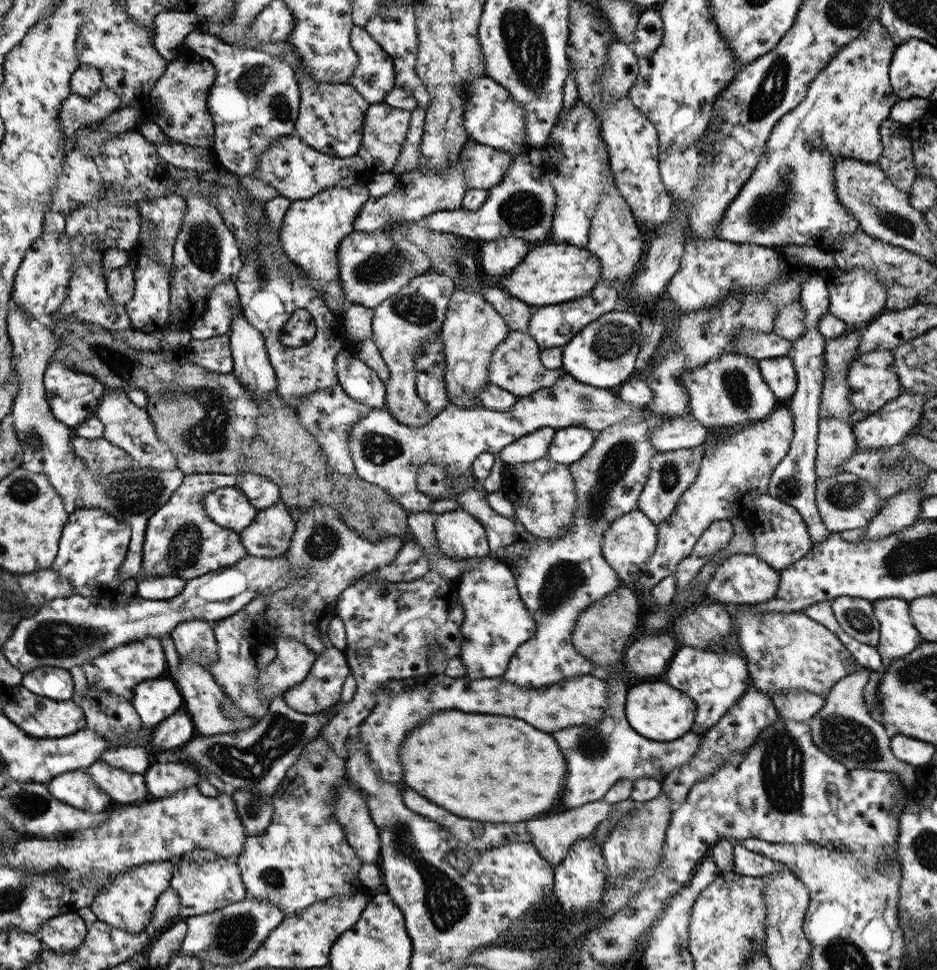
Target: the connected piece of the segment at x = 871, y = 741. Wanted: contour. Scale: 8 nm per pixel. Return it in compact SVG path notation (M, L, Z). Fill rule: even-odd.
M858 671L849 674L825 693L826 704L818 710L816 716L807 721L812 733L812 743L816 743L822 752L843 765L846 769L869 769L899 774L906 789L921 790L916 767L904 764L891 751L891 739L882 722L874 720L864 703L863 686L869 681L870 671Z

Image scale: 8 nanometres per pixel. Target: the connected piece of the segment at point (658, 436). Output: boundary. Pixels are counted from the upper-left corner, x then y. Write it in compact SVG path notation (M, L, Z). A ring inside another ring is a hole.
M672 417L654 427L651 441L657 452L674 451L698 447L706 440L708 432L709 429L694 417Z

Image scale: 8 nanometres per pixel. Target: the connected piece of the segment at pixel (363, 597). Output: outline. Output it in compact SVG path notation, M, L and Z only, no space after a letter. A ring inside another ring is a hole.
M432 571L411 581L362 579L345 588L345 592L337 600L337 613L345 626L347 645L343 653L353 678L357 679L357 689L352 700L343 704L342 710L334 718L324 721L321 735L346 760L349 751L346 749L346 740L349 739L352 730L358 729L359 725L373 712L376 703L375 692L391 680L419 678L424 674L430 674L427 658L436 645L443 648L446 662L451 658L459 658L461 642L464 641L460 634L464 613L458 600L457 577L442 578Z

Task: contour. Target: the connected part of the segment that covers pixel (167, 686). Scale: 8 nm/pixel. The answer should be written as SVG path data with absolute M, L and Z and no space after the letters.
M162 677L148 679L135 687L133 698L130 701L141 718L142 726L153 729L172 717L182 706L181 692L176 684Z

